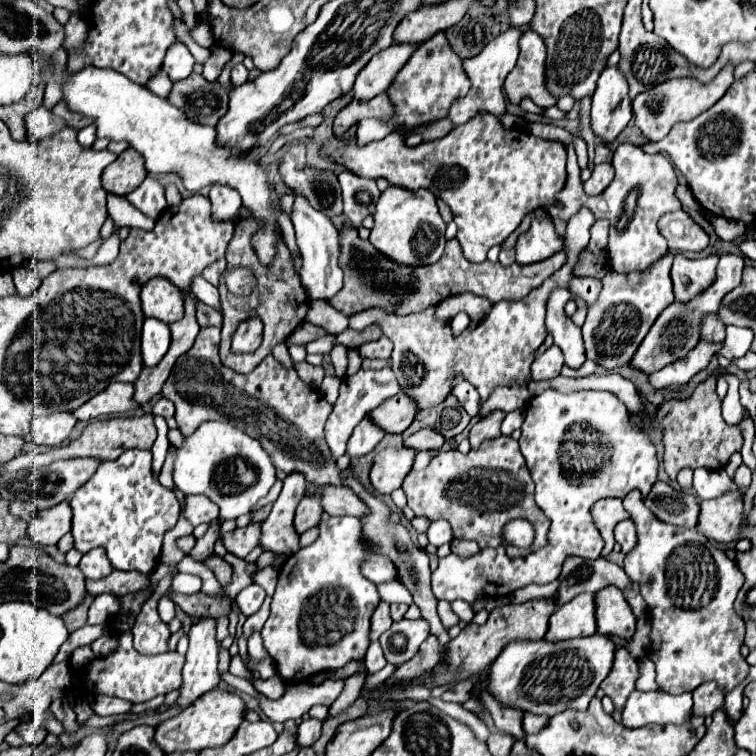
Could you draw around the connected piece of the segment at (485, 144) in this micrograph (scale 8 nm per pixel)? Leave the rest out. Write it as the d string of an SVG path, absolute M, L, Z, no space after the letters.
M476 113L472 121L454 127L448 135L420 143L416 147L408 147L404 137L392 131L388 137L380 141L372 141L364 147L358 147L356 141L340 143L338 139L330 139L324 149L324 155L332 157L336 163L342 163L348 171L360 177L384 177L390 185L406 187L410 191L428 189L436 197L440 197L454 213L454 223L458 225L456 239L462 245L464 257L474 263L486 261L486 253L490 247L500 245L524 219L528 211L548 209L552 205L560 205L556 195L564 189L566 183L566 147L560 141L550 141L532 135L526 127L504 127L498 117L490 113Z

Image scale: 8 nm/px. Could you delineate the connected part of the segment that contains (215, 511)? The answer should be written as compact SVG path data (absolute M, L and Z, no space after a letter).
M184 495L184 505L182 505L182 515L196 527L203 523L211 523L219 518L219 508L212 505L206 497L200 495Z

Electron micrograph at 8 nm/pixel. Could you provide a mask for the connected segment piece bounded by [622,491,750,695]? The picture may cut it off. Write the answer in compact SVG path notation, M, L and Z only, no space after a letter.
M632 491L622 501L638 533L636 549L632 549L632 553L624 559L624 571L632 581L640 583L640 593L648 605L652 619L652 645L648 649L648 657L656 665L656 683L662 691L678 695L692 691L704 681L716 681L724 693L730 693L748 677L750 671L750 665L740 655L740 647L744 643L744 621L734 611L734 599L744 585L744 573L740 573L738 565L704 535L656 521L640 493Z

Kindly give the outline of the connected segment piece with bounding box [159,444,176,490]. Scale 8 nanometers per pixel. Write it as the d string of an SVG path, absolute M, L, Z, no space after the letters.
M170 444L167 450L165 462L159 475L160 483L170 490L173 490L175 486L172 478L172 471L175 457L176 457L176 448Z

